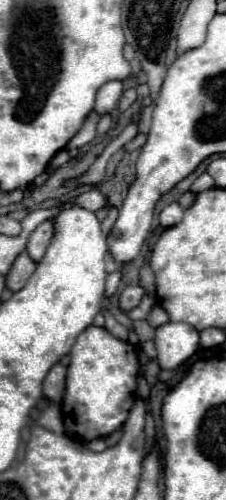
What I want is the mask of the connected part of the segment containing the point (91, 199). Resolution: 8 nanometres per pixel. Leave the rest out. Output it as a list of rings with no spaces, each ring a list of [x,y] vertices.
[[[90,189],[90,191],[86,191],[86,193],[78,195],[78,197],[74,197],[72,201],[68,201],[68,205],[74,205],[74,203],[78,203],[80,207],[86,207],[86,209],[90,209],[90,211],[98,211],[100,207],[106,205],[106,197],[104,197],[102,191],[98,191],[98,189]]]

